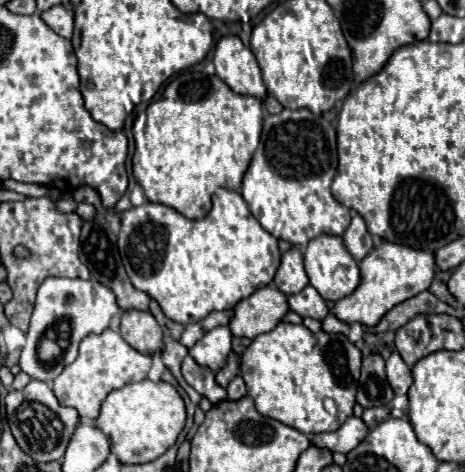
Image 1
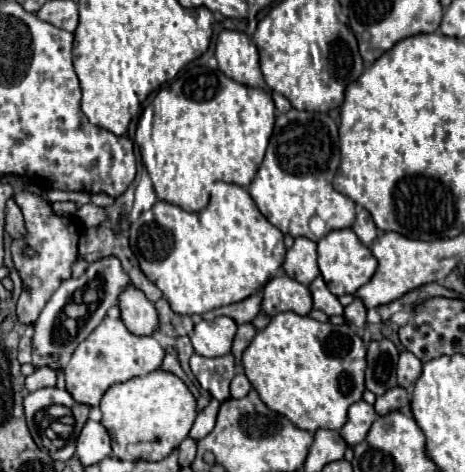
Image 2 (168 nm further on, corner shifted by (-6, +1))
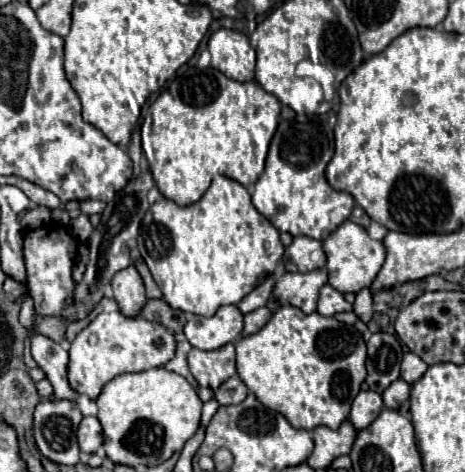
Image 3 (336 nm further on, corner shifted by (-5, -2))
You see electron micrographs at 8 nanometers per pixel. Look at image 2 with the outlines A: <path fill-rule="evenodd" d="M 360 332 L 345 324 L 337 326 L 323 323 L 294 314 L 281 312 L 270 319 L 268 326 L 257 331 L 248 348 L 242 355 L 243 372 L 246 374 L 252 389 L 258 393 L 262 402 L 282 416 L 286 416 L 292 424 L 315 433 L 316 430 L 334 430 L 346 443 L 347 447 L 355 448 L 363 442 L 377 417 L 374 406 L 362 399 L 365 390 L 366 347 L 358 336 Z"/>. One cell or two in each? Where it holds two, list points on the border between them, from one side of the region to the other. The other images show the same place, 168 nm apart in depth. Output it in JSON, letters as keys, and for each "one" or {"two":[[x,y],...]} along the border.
{"A":{"two":[[362,400],[356,401],[347,410],[347,418],[339,428],[339,431]]}}

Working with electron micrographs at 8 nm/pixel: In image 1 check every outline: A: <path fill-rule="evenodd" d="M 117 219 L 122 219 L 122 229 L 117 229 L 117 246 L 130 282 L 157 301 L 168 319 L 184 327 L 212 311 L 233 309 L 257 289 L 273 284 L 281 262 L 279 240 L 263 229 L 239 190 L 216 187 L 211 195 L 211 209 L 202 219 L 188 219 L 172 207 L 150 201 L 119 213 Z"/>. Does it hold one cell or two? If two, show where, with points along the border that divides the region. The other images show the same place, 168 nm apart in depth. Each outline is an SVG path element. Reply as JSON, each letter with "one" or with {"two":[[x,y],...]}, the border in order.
{"A":"one"}

